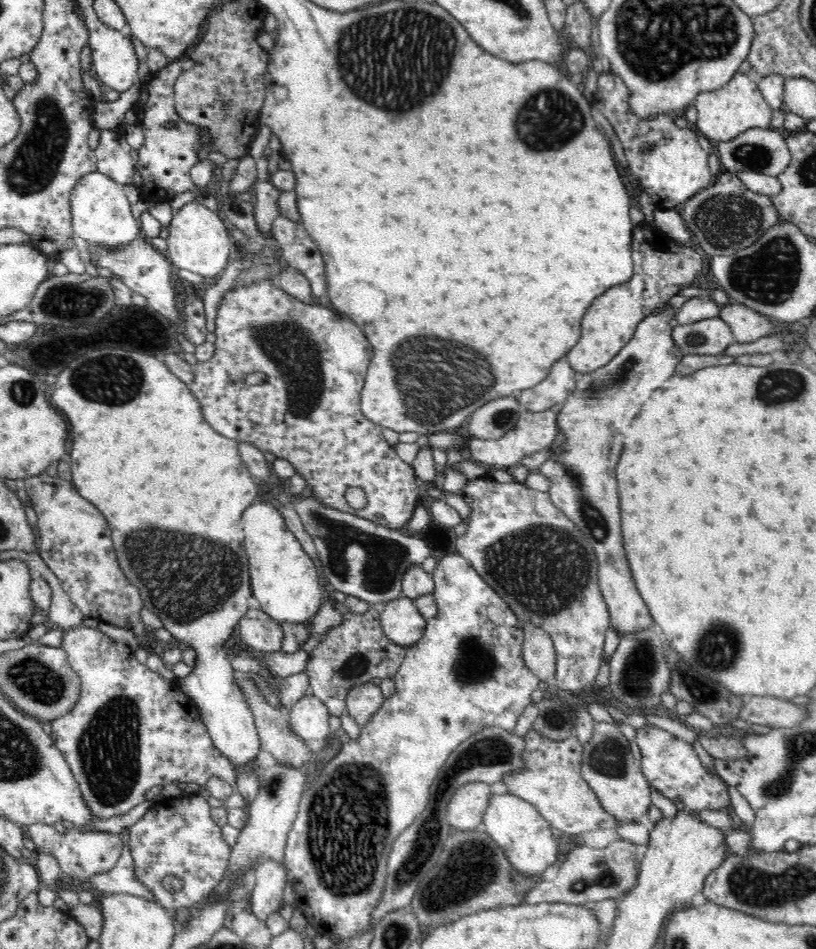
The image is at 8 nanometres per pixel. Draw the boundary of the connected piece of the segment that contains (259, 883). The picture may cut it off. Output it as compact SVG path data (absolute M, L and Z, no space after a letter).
M271 859L260 862L257 870L252 872L251 882L254 888L248 909L264 923L271 915L279 913L285 904L287 874L287 868Z

